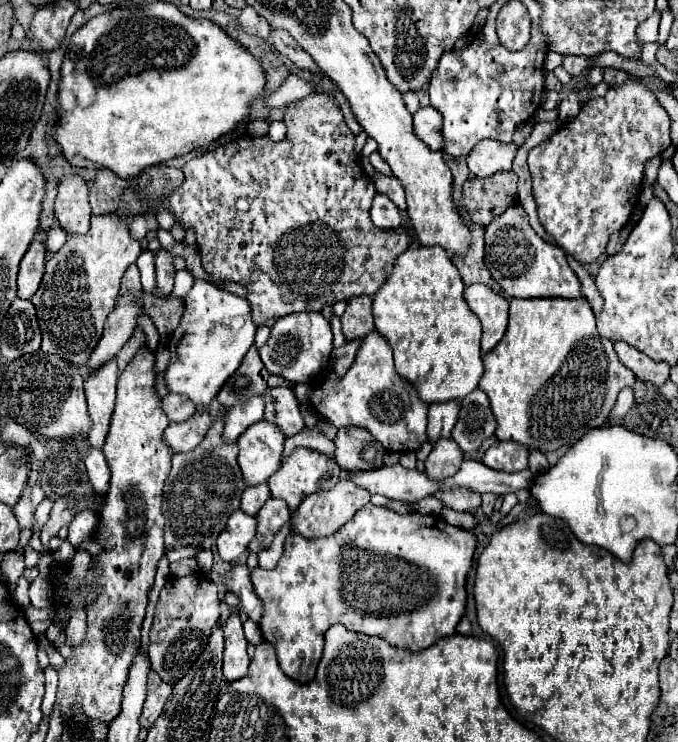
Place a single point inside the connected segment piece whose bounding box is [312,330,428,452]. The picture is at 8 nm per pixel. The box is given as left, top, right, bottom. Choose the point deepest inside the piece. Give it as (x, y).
(371, 395)

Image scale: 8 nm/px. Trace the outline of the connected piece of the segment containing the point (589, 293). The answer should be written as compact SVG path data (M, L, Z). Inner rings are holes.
M566 254L566 260L568 260L570 268L576 272L578 280L580 280L580 284L582 284L582 296L592 304L594 314L600 314L600 308L602 308L602 296L600 296L600 292L598 292L598 288L596 288L594 280L590 278L588 270L586 270L580 262L576 262L570 254Z

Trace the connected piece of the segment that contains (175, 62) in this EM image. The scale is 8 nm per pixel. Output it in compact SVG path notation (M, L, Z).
M144 2L134 8L114 8L112 12L98 14L90 18L84 26L80 26L66 48L66 58L60 68L60 84L58 84L58 126L52 130L52 138L58 142L64 158L72 166L80 168L108 168L120 178L136 178L144 168L166 162L176 156L184 156L196 148L206 148L210 142L220 138L222 134L234 130L240 122L248 118L248 110L252 100L262 96L262 88L266 84L264 70L260 62L238 42L234 42L220 26L210 20L192 20L182 14L170 2Z

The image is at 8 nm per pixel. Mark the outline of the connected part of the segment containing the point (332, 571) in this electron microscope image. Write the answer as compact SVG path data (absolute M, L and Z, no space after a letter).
M366 504L336 536L324 540L304 540L290 534L284 554L274 570L256 568L252 584L264 604L260 630L266 642L276 646L284 674L296 682L312 682L322 658L324 632L332 624L342 624L352 632L372 634L388 640L396 648L424 650L440 638L452 636L464 616L466 576L472 568L476 538L464 528L446 524L440 516L396 514L388 508Z

